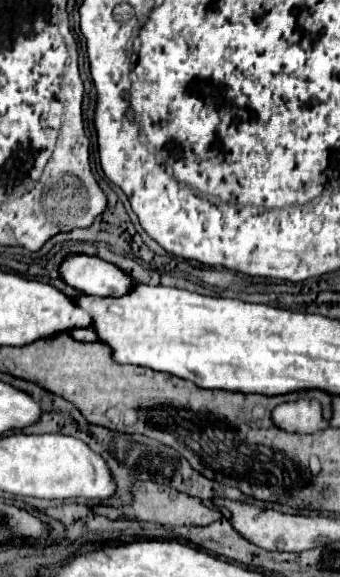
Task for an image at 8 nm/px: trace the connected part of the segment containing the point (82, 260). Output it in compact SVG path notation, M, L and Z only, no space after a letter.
M84 254L68 256L60 266L60 278L84 294L102 298L124 296L136 286L128 272L98 256Z

